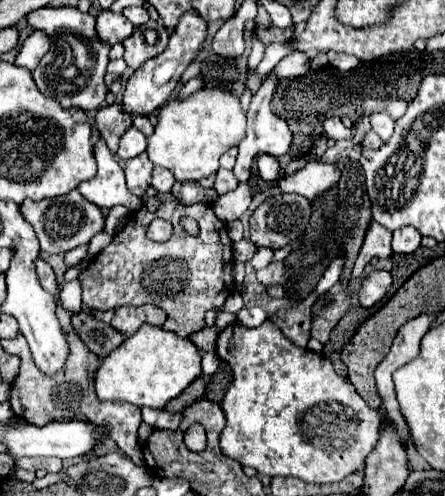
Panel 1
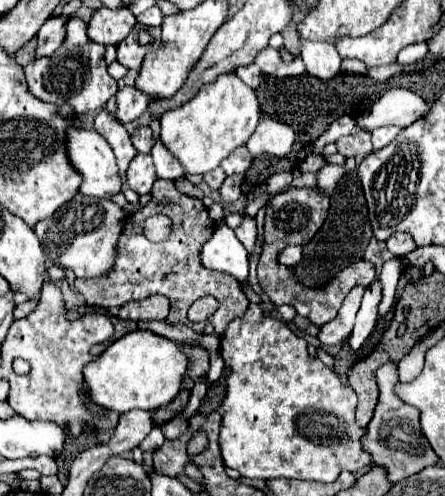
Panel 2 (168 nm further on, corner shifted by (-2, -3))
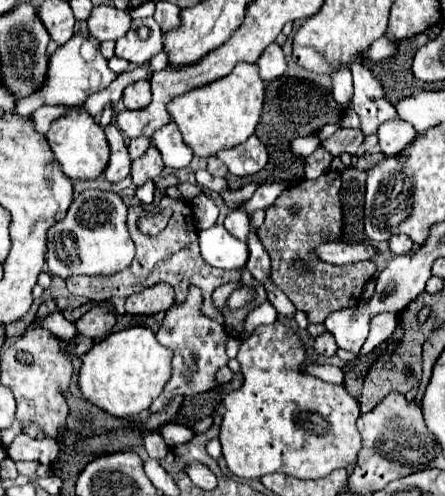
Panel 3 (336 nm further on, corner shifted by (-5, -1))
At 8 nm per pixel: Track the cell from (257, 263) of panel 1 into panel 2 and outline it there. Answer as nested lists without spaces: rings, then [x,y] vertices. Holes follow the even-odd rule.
[[[287,247],[285,251],[279,253],[279,263],[293,267],[301,261],[301,257],[303,257],[303,247]]]

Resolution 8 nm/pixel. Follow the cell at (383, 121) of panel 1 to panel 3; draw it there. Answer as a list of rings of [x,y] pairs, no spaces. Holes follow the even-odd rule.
[[[394,119],[394,121],[384,121],[378,131],[378,145],[386,155],[400,153],[406,145],[410,145],[416,137],[416,131],[412,125],[406,125],[406,121]]]

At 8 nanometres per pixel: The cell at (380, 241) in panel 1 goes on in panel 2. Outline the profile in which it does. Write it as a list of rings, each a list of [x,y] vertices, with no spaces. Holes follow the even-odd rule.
[[[361,285],[353,287],[349,291],[349,295],[345,297],[345,301],[343,301],[337,317],[321,327],[317,339],[323,345],[337,345],[337,343],[343,343],[343,339],[347,339],[347,335],[351,333],[351,327],[355,323],[355,313],[359,311],[364,291],[365,287]]]

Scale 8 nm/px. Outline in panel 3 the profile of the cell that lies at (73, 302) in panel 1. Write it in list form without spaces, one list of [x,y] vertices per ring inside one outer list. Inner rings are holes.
[[[82,191],[74,197],[64,221],[50,227],[46,265],[52,275],[112,275],[126,269],[134,259],[134,243],[126,229],[128,207],[118,193]]]

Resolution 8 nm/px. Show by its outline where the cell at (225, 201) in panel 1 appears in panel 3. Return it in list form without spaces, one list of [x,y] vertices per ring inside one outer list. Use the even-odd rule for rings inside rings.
[[[232,211],[226,219],[224,219],[224,227],[238,237],[240,241],[246,241],[248,237],[248,215],[244,211]]]

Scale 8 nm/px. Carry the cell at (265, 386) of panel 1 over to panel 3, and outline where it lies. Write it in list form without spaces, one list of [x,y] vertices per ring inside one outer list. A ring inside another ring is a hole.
[[[276,321],[272,325],[256,327],[252,337],[242,341],[236,359],[240,363],[244,383],[238,391],[224,397],[224,419],[220,425],[224,461],[234,475],[260,479],[262,475],[282,471],[298,479],[322,479],[334,469],[348,467],[356,461],[360,451],[360,433],[356,429],[356,419],[360,417],[358,401],[350,397],[342,385],[332,385],[302,373],[306,347],[288,325]]]

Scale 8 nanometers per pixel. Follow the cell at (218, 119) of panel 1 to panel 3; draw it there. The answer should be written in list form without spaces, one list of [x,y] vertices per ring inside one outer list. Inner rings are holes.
[[[238,63],[230,75],[172,99],[168,105],[168,113],[170,119],[178,125],[184,143],[194,151],[194,155],[212,157],[222,149],[242,145],[242,141],[246,141],[254,133],[260,121],[262,103],[264,81],[258,77],[258,67]]]

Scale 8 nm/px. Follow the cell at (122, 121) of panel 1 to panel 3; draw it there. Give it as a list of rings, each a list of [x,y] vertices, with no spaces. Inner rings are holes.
[[[136,81],[130,83],[124,89],[124,97],[122,97],[126,109],[134,111],[134,109],[144,109],[146,105],[150,105],[150,83],[148,81]]]

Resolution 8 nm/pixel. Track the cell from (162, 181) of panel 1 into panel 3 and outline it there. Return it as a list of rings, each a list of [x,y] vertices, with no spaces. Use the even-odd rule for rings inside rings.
[[[174,123],[164,125],[152,137],[152,143],[158,147],[162,161],[168,169],[186,169],[192,161],[192,151],[182,143],[182,135]]]

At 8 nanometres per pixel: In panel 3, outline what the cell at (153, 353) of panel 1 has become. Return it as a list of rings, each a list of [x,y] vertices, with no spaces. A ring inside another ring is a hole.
[[[130,327],[108,335],[82,357],[78,387],[82,395],[114,417],[138,415],[162,393],[170,379],[172,353],[158,343],[150,327]]]

